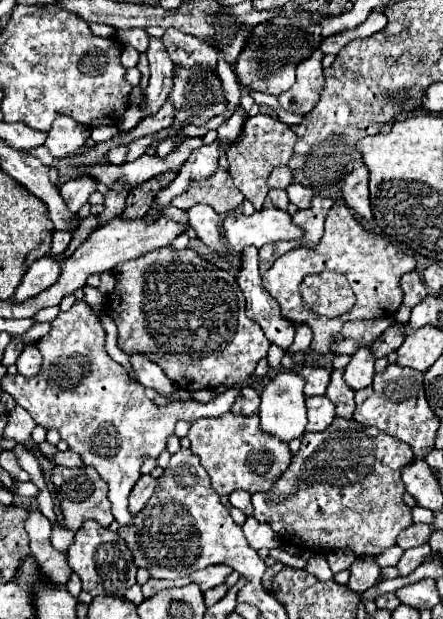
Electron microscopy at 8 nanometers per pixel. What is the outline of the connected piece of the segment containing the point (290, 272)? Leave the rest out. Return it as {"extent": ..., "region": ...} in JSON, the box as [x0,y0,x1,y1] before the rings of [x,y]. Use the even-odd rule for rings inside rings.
{"extent":[263,203,417,353],"region":[[[335,203],[325,219],[325,233],[321,241],[315,247],[299,247],[281,255],[273,267],[263,273],[263,287],[281,305],[281,315],[285,319],[293,323],[305,323],[313,329],[311,349],[317,353],[329,353],[331,337],[341,331],[345,321],[395,315],[403,299],[399,281],[405,273],[413,271],[415,265],[417,261],[413,255],[403,253],[383,235],[375,235],[363,229],[355,213],[345,203]],[[315,271],[343,271],[343,275],[347,275],[347,283],[355,287],[355,307],[351,307],[347,315],[339,315],[339,319],[319,319],[319,315],[311,315],[311,311],[303,307],[301,283],[307,279],[307,275],[315,275]]]}

